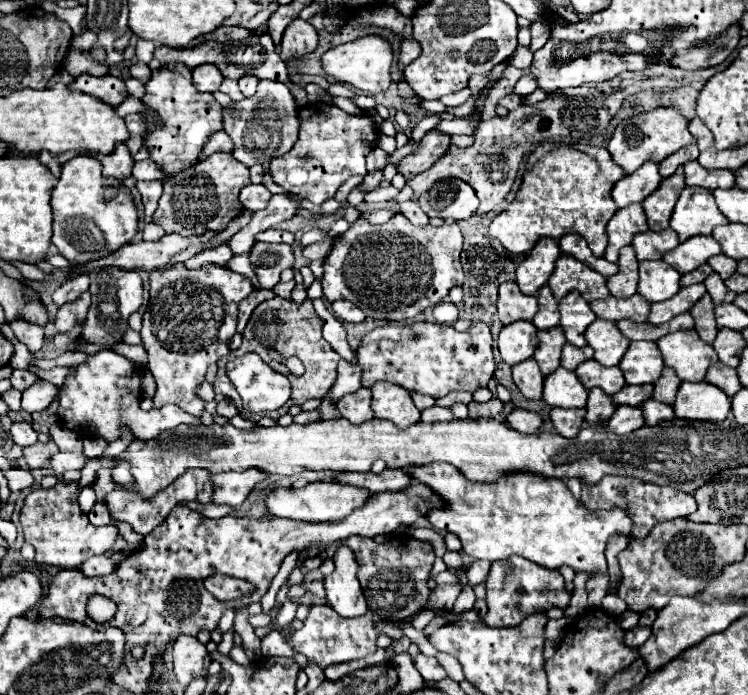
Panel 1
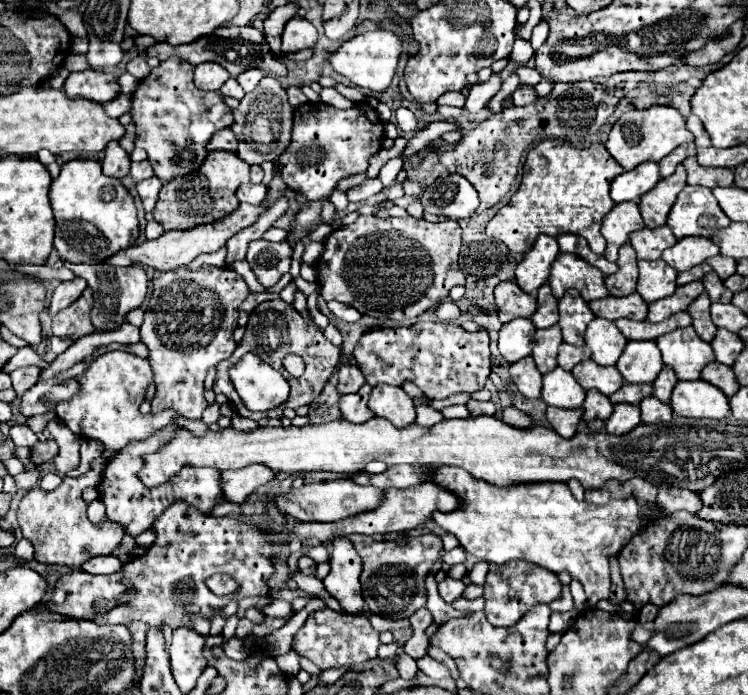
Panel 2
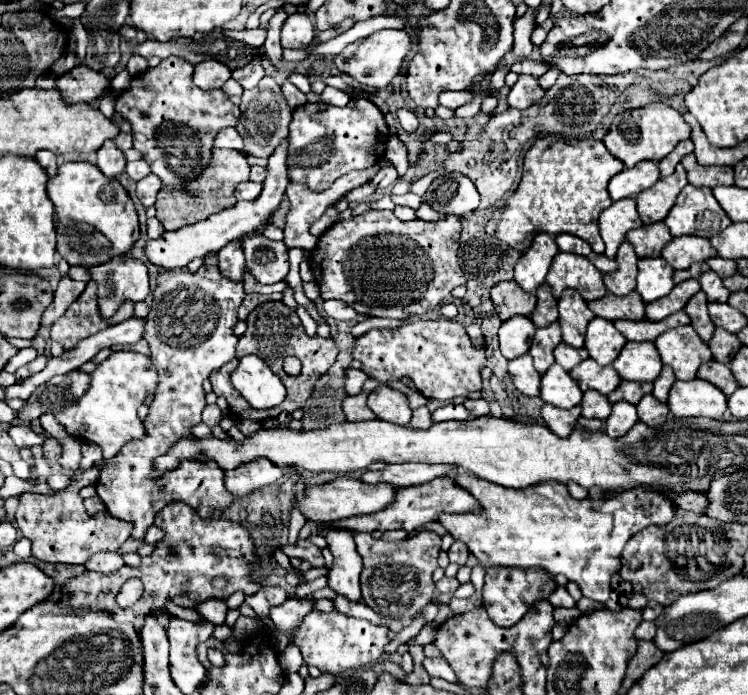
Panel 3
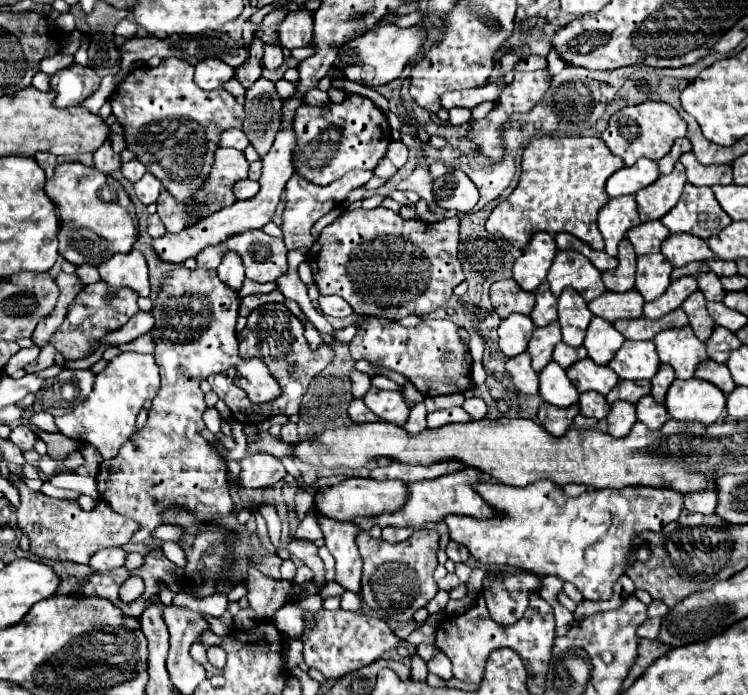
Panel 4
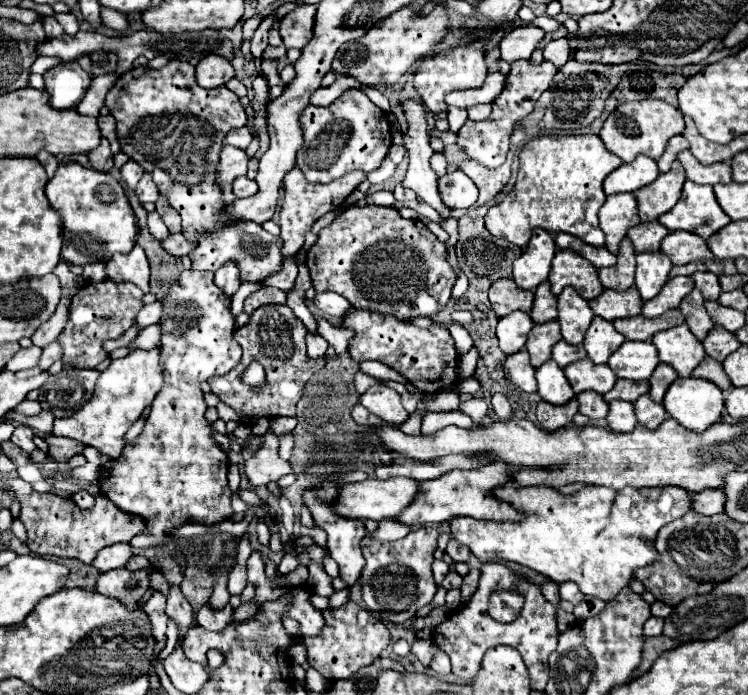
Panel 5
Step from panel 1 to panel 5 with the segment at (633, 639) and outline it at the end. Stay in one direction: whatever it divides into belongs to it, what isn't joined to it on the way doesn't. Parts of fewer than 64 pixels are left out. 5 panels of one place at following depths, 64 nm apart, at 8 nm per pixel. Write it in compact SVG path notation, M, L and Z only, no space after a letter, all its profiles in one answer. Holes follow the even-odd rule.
M652 616L646 624L644 624L644 636L660 636L664 628L664 620Z

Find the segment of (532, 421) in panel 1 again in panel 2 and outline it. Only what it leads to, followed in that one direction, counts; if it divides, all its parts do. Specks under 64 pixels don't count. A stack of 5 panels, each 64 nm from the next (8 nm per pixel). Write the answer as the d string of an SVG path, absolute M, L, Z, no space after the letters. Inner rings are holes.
M514 406L502 410L502 420L514 428L528 428L530 426L530 418L526 414L522 414L520 410L516 410Z

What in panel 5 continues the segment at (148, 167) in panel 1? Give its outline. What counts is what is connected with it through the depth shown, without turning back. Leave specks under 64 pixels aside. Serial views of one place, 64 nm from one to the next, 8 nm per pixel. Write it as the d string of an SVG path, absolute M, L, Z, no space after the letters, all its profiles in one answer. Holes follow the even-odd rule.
M128 160L128 162L120 168L120 172L122 172L122 178L124 178L124 182L128 184L128 188L130 188L130 190L136 190L136 184L140 182L140 178L142 178L142 174L144 174L144 168L142 168L140 164L136 164L134 160Z

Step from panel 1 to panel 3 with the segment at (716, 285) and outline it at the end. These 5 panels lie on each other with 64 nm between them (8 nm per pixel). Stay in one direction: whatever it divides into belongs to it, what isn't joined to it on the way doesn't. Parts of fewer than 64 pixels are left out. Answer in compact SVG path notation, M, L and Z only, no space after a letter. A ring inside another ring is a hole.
M712 270L702 272L698 282L702 284L702 290L706 292L708 302L726 302L728 300L730 292L728 292L728 288L724 288L724 284L716 272L712 272Z

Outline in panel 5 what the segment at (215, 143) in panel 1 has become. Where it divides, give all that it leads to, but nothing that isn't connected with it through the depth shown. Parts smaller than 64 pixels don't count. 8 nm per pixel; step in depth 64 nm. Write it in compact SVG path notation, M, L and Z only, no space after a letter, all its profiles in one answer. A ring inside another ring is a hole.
M244 126L244 128L238 128L238 130L228 132L228 136L224 138L224 142L226 142L226 144L236 146L236 148L240 148L240 150L246 150L246 148L248 148L248 144L250 144L250 140L252 140L252 136L250 136L250 130L248 130L246 126Z

